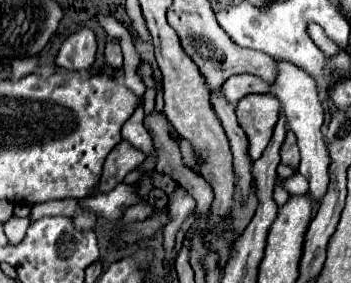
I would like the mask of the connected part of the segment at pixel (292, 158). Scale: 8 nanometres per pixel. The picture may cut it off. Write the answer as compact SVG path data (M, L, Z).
M287 131L287 139L281 147L281 163L293 167L295 171L299 169L299 147L297 147L297 139L293 135L293 131Z

